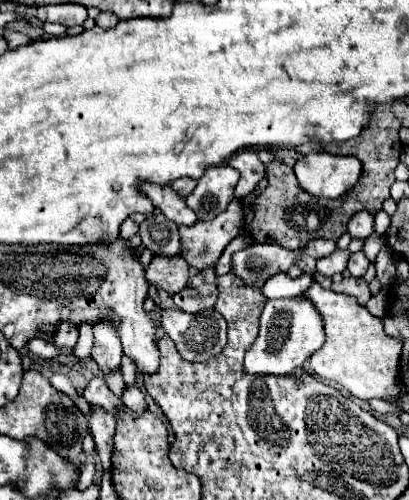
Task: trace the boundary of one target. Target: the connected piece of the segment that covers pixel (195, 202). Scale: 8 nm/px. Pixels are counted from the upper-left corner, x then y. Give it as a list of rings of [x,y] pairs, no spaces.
[[[227,164],[211,166],[199,178],[195,190],[187,196],[187,206],[197,214],[199,220],[213,220],[233,200],[239,172]]]

